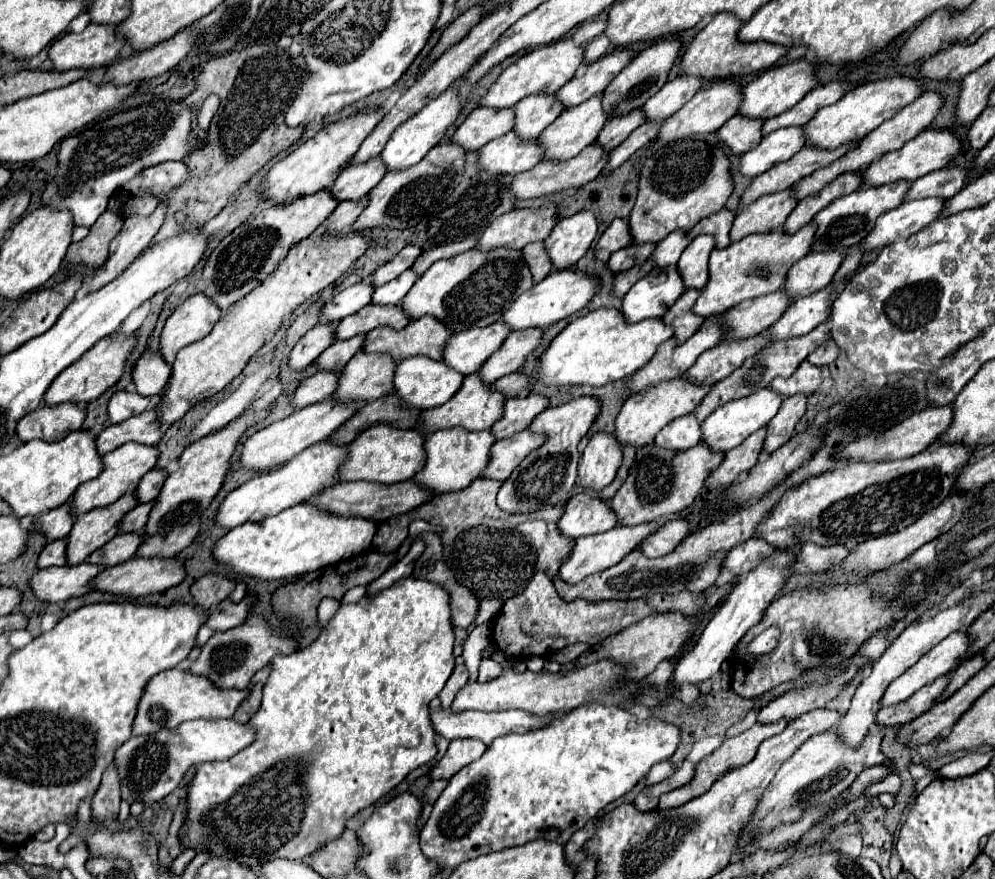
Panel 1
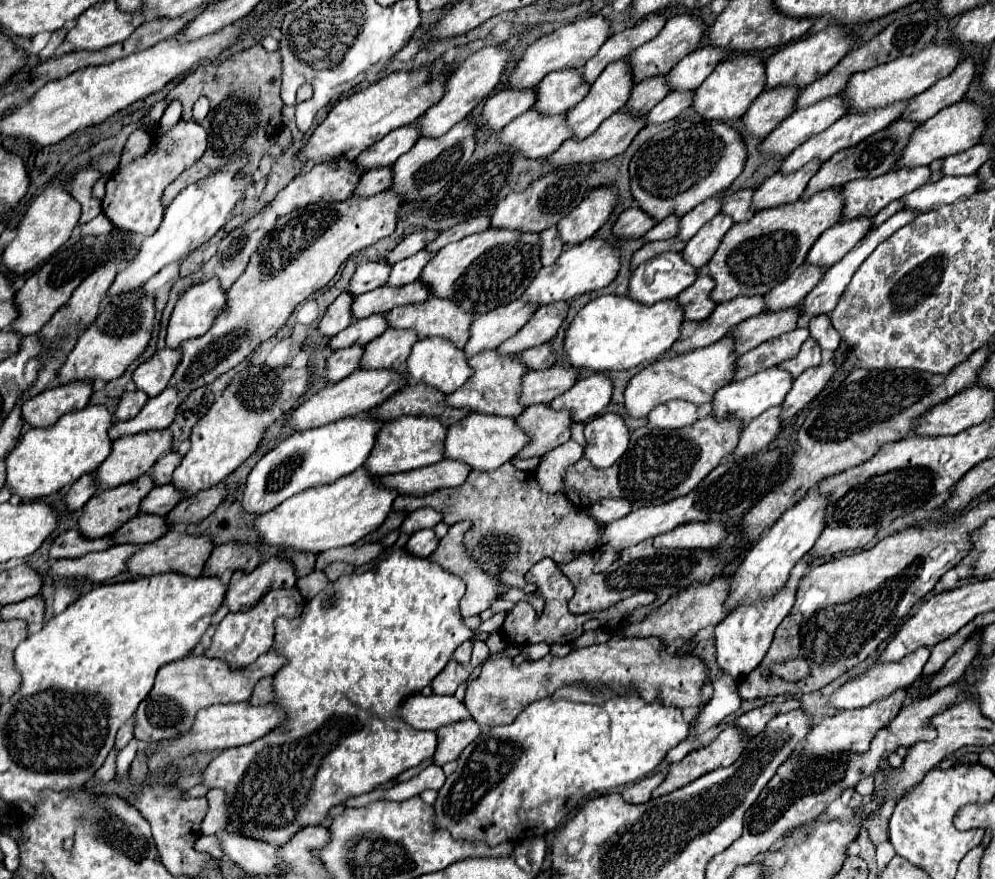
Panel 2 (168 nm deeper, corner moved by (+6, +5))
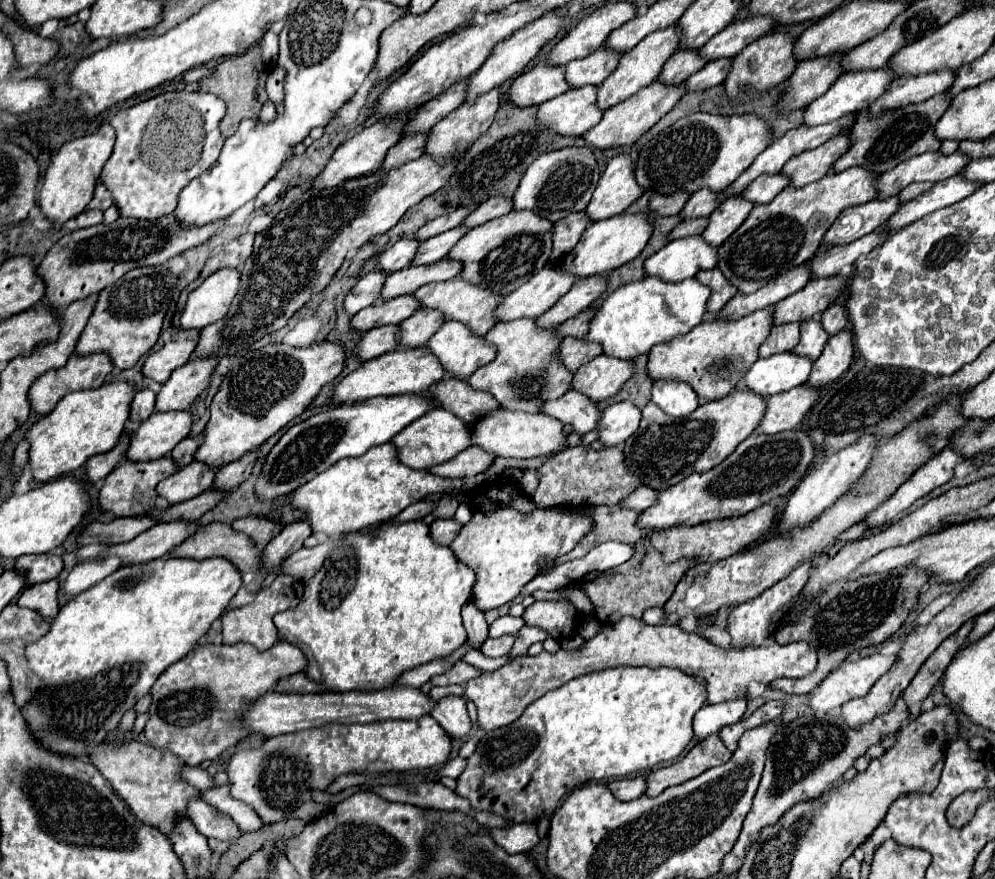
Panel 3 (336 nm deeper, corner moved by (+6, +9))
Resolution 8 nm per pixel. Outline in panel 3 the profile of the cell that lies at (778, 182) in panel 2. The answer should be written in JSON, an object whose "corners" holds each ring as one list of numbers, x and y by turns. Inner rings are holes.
{"corners":[[839,134,819,148,805,150,799,156,791,158,781,172,791,178,791,186,795,188,811,184,831,170,831,166,849,150,849,144,849,134]]}

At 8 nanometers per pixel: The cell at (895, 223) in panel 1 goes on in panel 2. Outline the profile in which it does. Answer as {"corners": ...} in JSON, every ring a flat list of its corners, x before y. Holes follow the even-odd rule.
{"corners":[[947,176,939,182,927,182,925,186,909,192,901,198,905,210,913,210,917,214,939,210,945,204,953,204,969,198,977,192,979,178,973,176]]}

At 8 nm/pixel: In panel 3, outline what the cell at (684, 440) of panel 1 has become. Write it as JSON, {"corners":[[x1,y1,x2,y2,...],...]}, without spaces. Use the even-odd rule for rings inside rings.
{"corners":[[655,380,651,400,669,416,689,416,697,406,697,394,693,388,679,380]]}

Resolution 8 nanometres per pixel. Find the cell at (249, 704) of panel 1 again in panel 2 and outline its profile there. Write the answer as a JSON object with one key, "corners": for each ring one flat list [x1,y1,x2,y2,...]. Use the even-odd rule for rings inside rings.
{"corners":[[261,678,255,688,253,688,253,694,251,694,251,700,249,704,253,706,263,706,263,704,269,704,273,700,273,690,271,690,271,678]]}

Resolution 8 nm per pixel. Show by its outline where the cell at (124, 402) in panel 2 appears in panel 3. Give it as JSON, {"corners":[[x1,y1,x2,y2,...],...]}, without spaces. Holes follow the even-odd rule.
{"corners":[[141,390,135,394,133,404,131,404,131,420,133,422,143,422,147,420,155,410,155,392,153,390]]}

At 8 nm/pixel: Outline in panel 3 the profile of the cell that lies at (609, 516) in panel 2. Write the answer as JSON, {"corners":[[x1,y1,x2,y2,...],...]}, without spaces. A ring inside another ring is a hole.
{"corners":[[639,486,633,494,629,494,621,504,623,506,629,506,629,508,635,508,639,512,643,512,645,508,649,508,649,504,653,504,653,500,657,500,659,492,653,490,653,488,645,488,645,486]]}

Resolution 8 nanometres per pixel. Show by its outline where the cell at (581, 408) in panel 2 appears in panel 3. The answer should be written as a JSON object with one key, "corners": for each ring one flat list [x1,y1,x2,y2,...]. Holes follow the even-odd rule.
{"corners":[[601,354,575,372,573,390,595,402,603,402,623,388,623,384,633,376,633,370,633,360,613,360,611,356]]}

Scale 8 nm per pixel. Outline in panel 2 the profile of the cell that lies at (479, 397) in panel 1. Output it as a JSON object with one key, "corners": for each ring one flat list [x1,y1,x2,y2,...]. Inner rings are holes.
{"corners":[[483,350,481,354,469,360,469,366,475,370,473,376,461,388,457,388,453,394,445,398,445,402,451,408,467,408,471,412,497,416,519,416,525,410,517,402,521,378,525,374,525,366,517,360,517,356,499,356,495,350]]}

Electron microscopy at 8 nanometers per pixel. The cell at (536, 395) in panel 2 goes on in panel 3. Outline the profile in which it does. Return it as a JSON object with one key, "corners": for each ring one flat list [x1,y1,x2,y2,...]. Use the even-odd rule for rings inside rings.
{"corners":[[567,336,561,342,561,360,573,372,593,360,597,354,601,354,601,344,585,344,585,338,575,340,575,336]]}

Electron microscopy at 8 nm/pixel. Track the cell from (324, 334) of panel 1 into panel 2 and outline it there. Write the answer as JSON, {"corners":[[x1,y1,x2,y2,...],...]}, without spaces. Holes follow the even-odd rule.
{"corners":[[343,292,323,314,319,326,317,326,317,332,323,334,323,336,335,336,337,332,341,332,343,328,347,328,351,324,351,302,353,298]]}

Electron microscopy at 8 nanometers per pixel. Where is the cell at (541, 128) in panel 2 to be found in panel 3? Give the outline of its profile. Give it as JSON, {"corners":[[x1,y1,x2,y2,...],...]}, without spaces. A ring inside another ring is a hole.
{"corners":[[585,86,567,90,539,106,537,118,549,130,563,136,581,136,603,118,603,110,597,108,597,88]]}

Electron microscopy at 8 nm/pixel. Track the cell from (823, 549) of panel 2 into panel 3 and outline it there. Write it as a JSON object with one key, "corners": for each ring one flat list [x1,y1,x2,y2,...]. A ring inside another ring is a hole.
{"corners":[[949,444,943,448,943,452,939,452,937,456,931,458,929,464,925,464,923,468,919,468,889,500,887,504,881,504,873,514,867,516,867,522,871,524,871,528,877,526,885,526,887,522,891,522,893,518,897,518,901,512,905,512,915,500,923,498,925,494,929,494,933,488,945,484,947,480,953,478,953,470,955,466,961,462,961,454]]}

